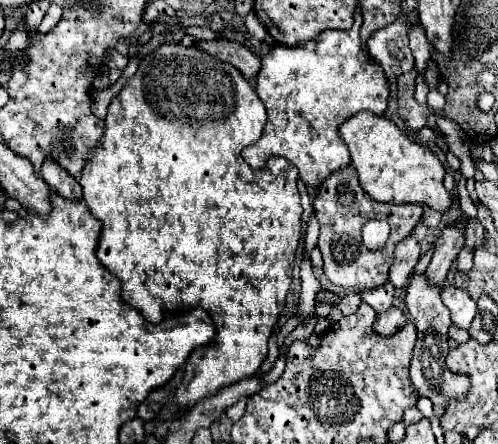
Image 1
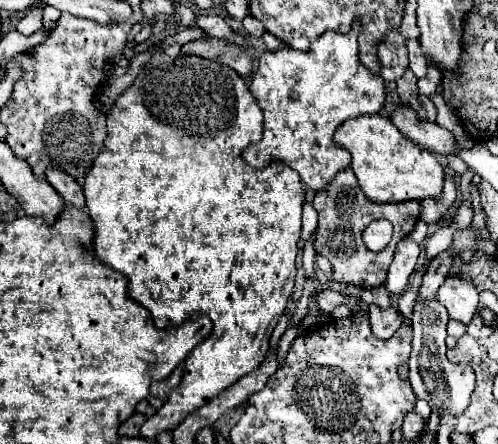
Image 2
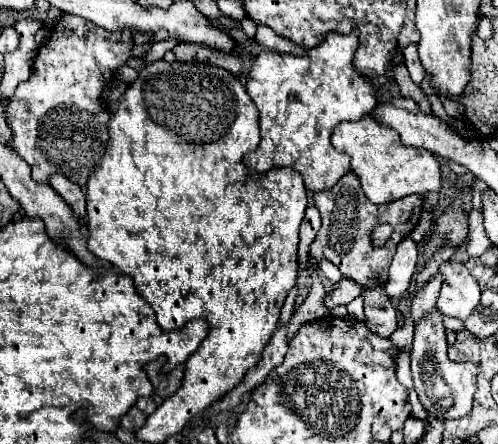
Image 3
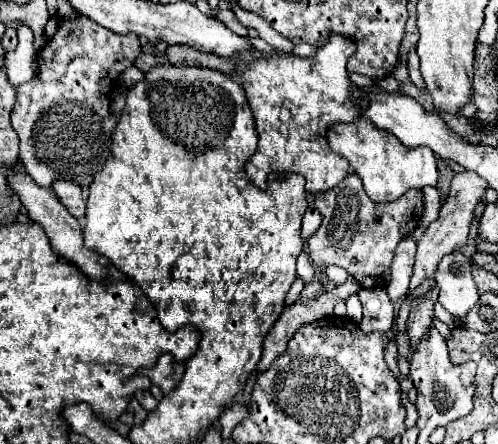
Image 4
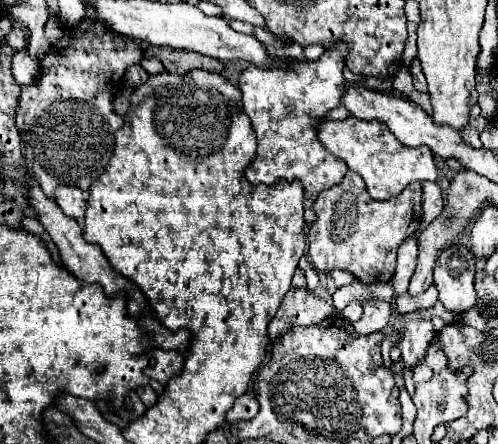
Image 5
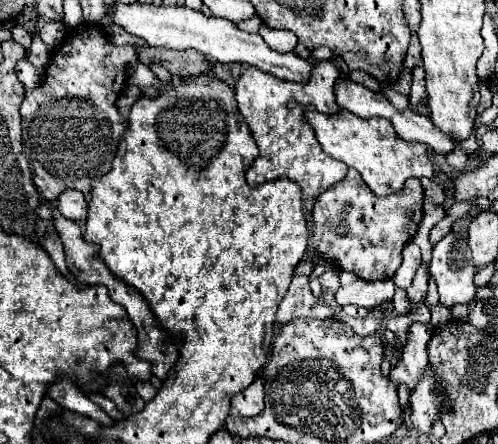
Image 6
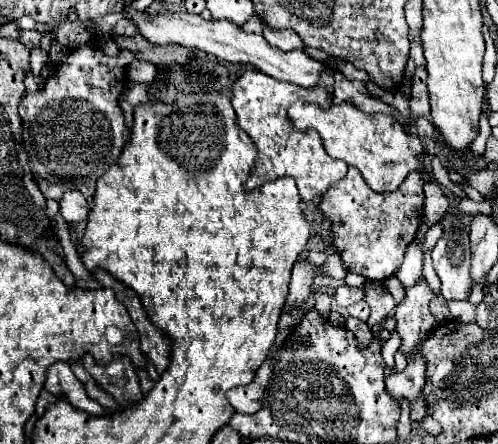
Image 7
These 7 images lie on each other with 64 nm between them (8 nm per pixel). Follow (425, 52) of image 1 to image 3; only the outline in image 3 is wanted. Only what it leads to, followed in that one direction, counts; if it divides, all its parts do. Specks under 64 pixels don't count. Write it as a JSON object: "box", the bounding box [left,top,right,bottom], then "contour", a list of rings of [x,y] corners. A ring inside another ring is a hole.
{"box":[404,44,426,84],"contour":[[[408,44],[408,46],[404,48],[404,64],[408,66],[408,72],[410,72],[412,80],[414,80],[416,84],[420,84],[420,82],[424,80],[426,72],[424,72],[424,68],[422,68],[422,64],[420,64],[418,46],[416,46],[416,44]]]}

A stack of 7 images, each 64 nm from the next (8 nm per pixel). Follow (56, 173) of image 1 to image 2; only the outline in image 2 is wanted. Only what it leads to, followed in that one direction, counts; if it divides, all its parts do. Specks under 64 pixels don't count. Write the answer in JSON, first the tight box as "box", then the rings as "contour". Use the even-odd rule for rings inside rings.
{"box":[46,168,84,208],"contour":[[[46,168],[46,180],[52,184],[52,188],[62,196],[62,200],[68,206],[76,206],[76,208],[84,208],[84,194],[80,184],[68,176],[66,172],[62,172],[60,168]]]}

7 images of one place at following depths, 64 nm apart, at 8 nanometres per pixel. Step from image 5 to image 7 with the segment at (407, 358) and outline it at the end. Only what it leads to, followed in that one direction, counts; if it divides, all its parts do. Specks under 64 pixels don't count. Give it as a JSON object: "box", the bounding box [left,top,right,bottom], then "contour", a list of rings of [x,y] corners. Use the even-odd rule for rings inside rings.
{"box":[386,346,426,400],"contour":[[[420,346],[416,348],[414,356],[408,360],[408,366],[402,372],[392,372],[386,378],[386,386],[388,392],[392,392],[396,396],[396,400],[400,400],[402,396],[412,400],[412,396],[422,390],[426,384],[426,360],[420,354]]]}

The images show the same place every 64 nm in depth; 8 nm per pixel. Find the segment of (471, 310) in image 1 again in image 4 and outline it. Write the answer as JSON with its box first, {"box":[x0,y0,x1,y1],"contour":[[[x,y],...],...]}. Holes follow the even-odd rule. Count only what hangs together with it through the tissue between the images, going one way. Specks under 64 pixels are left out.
{"box":[436,252,480,320],"contour":[[[462,252],[444,256],[436,270],[436,282],[440,284],[438,302],[458,320],[462,320],[480,298],[470,272],[472,260]]]}

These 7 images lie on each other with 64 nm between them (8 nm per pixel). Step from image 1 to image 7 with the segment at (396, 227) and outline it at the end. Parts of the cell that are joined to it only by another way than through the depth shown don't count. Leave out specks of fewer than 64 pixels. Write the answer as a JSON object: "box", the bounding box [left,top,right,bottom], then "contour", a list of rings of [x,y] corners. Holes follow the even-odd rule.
{"box":[320,166,422,282],"contour":[[[350,166],[348,174],[328,188],[322,196],[320,212],[330,220],[330,240],[346,270],[372,282],[384,282],[396,274],[402,264],[404,250],[414,240],[422,222],[422,186],[422,176],[412,172],[412,176],[408,176],[396,192],[386,192],[386,196],[380,196],[368,188],[360,170]]]}

